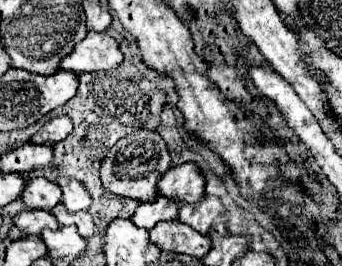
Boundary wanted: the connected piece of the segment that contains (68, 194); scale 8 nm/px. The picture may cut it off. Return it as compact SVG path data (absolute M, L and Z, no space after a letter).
M61 177L57 179L57 183L63 191L63 205L67 207L67 211L83 211L91 207L93 199L81 181L71 177Z

